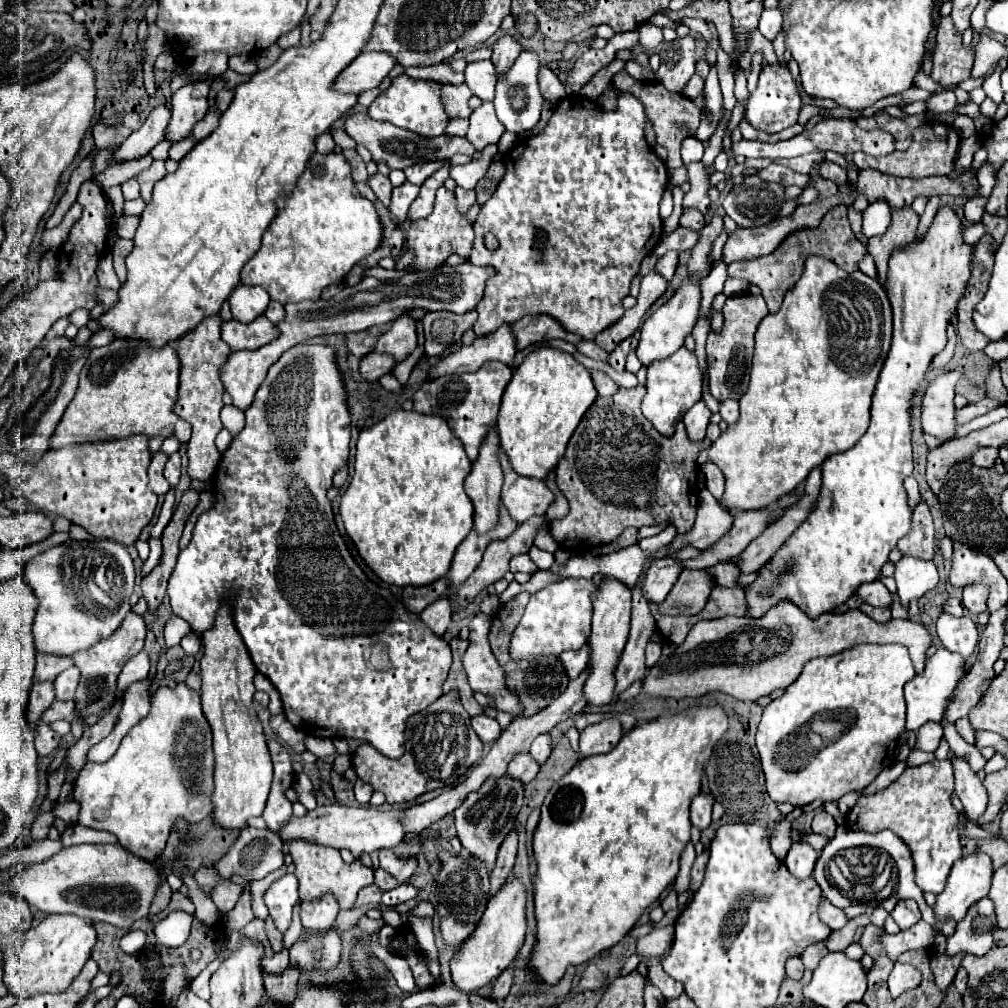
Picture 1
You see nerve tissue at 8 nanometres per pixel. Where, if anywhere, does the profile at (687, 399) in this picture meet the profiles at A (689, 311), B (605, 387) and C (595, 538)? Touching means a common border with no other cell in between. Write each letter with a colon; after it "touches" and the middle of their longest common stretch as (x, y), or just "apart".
A: touches (666, 357)
B: apart
C: touches (651, 422)

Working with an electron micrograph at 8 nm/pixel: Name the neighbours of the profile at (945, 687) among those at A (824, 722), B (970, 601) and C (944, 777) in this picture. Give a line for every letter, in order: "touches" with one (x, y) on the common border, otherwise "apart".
A: touches (904, 699)
B: apart
C: apart

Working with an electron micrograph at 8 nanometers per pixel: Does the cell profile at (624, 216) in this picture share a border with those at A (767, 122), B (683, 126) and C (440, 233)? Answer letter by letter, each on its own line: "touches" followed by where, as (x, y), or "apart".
A: apart
B: touches (637, 99)
C: touches (473, 241)

